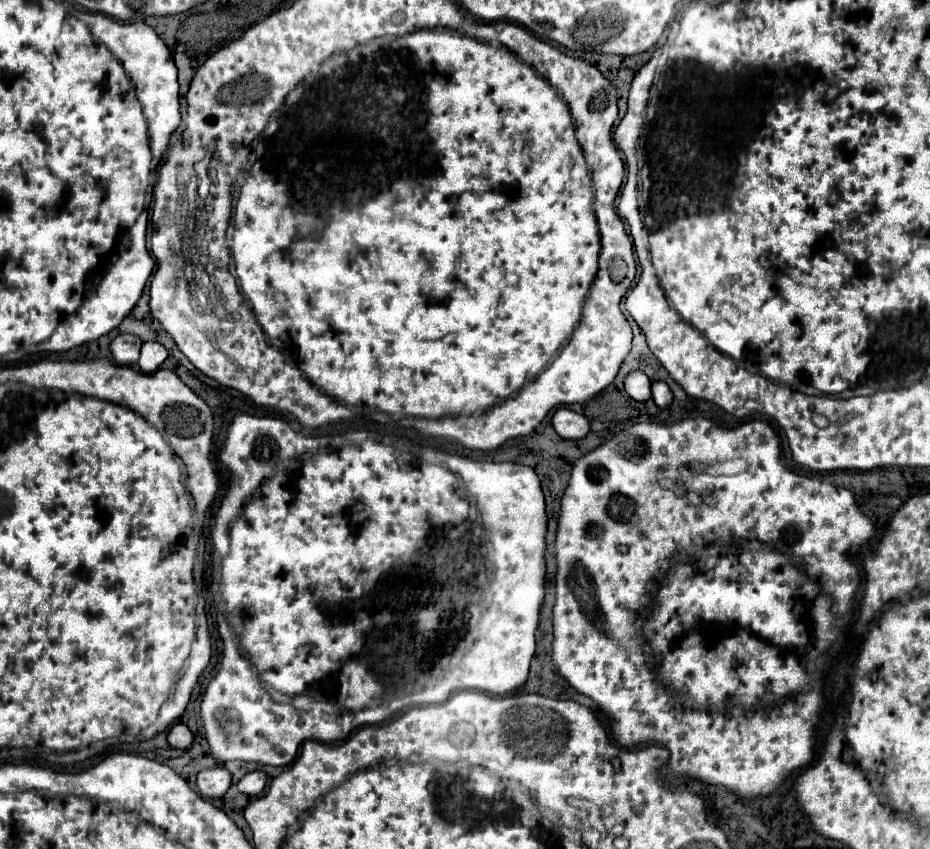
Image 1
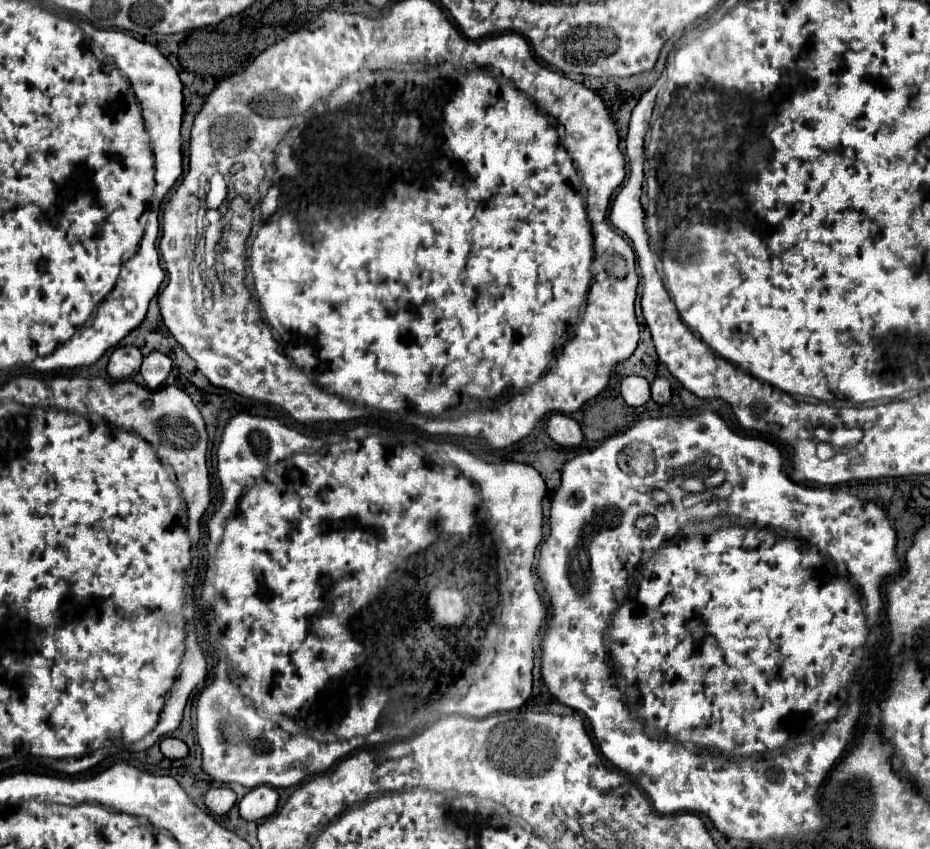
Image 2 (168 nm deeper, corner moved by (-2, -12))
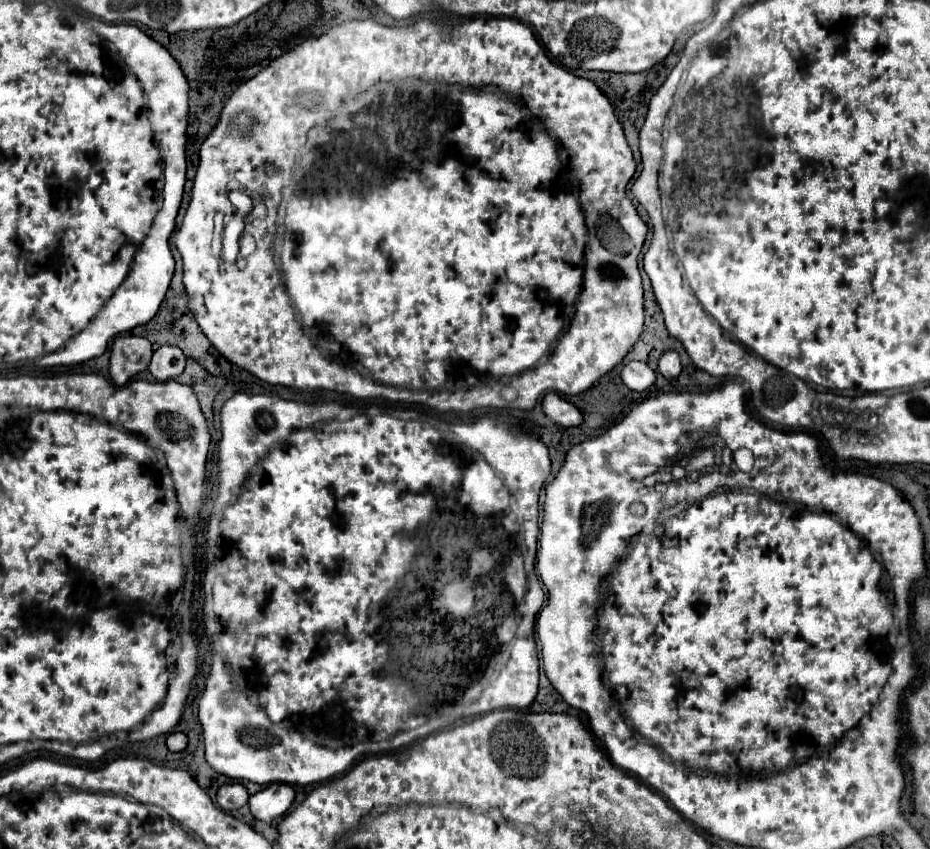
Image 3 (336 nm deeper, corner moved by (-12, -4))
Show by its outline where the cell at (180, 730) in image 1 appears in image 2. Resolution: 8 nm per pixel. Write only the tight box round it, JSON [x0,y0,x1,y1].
[160,737,188,759]

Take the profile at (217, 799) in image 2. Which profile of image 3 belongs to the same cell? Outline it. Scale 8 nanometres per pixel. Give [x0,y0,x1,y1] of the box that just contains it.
[216,783,248,811]

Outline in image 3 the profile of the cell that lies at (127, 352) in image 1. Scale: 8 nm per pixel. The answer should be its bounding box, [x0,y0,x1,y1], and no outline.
[110,335,152,385]

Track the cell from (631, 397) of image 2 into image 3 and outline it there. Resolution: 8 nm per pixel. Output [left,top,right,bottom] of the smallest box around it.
[622,361,656,391]

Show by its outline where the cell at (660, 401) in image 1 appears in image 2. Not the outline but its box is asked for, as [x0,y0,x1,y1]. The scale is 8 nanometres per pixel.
[652,377,670,405]

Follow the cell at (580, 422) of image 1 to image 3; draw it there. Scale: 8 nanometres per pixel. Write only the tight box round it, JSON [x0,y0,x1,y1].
[542,393,582,427]

